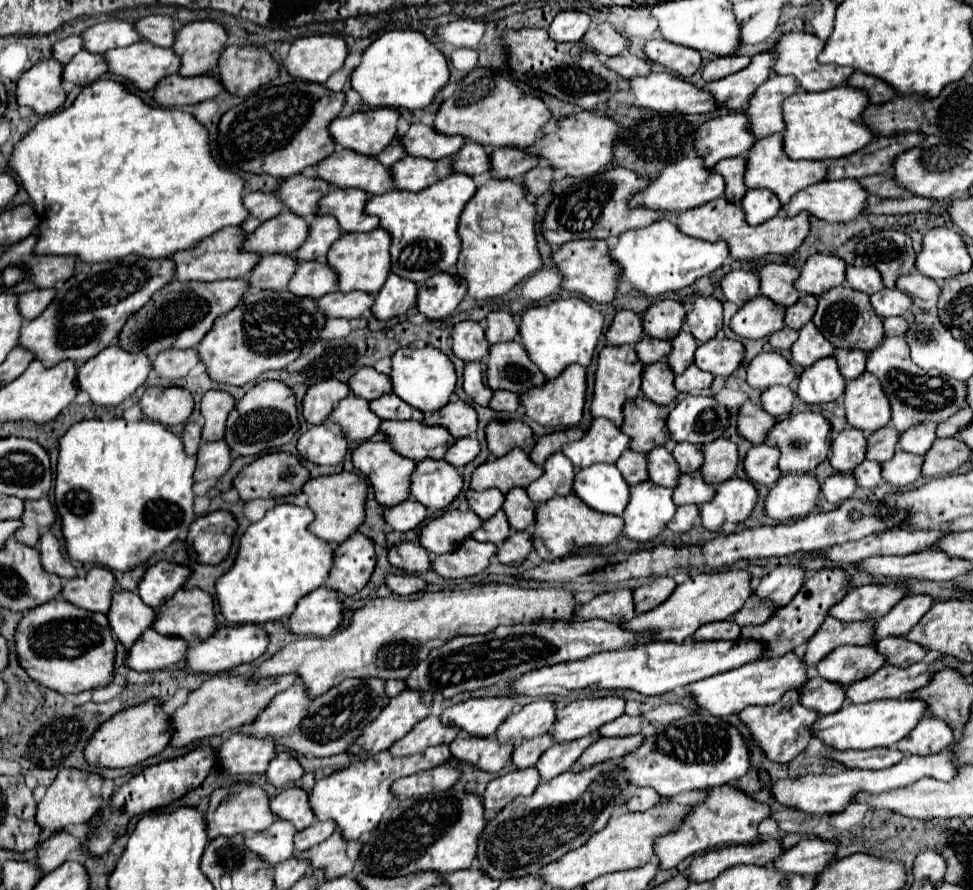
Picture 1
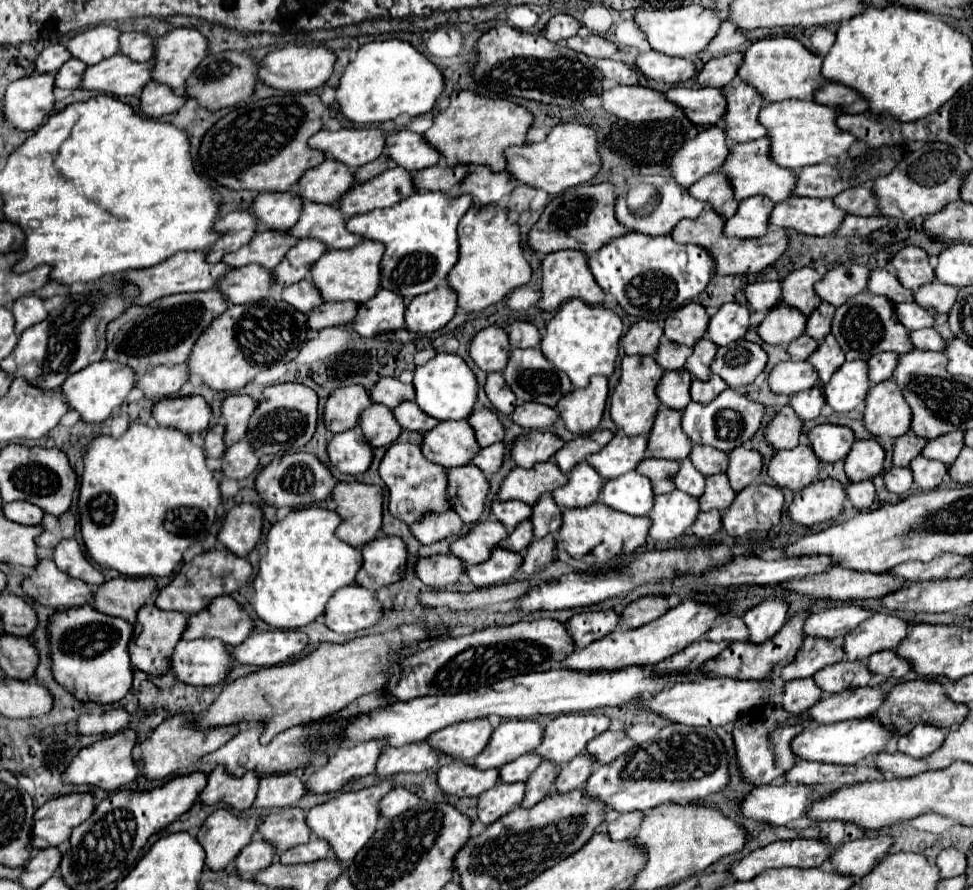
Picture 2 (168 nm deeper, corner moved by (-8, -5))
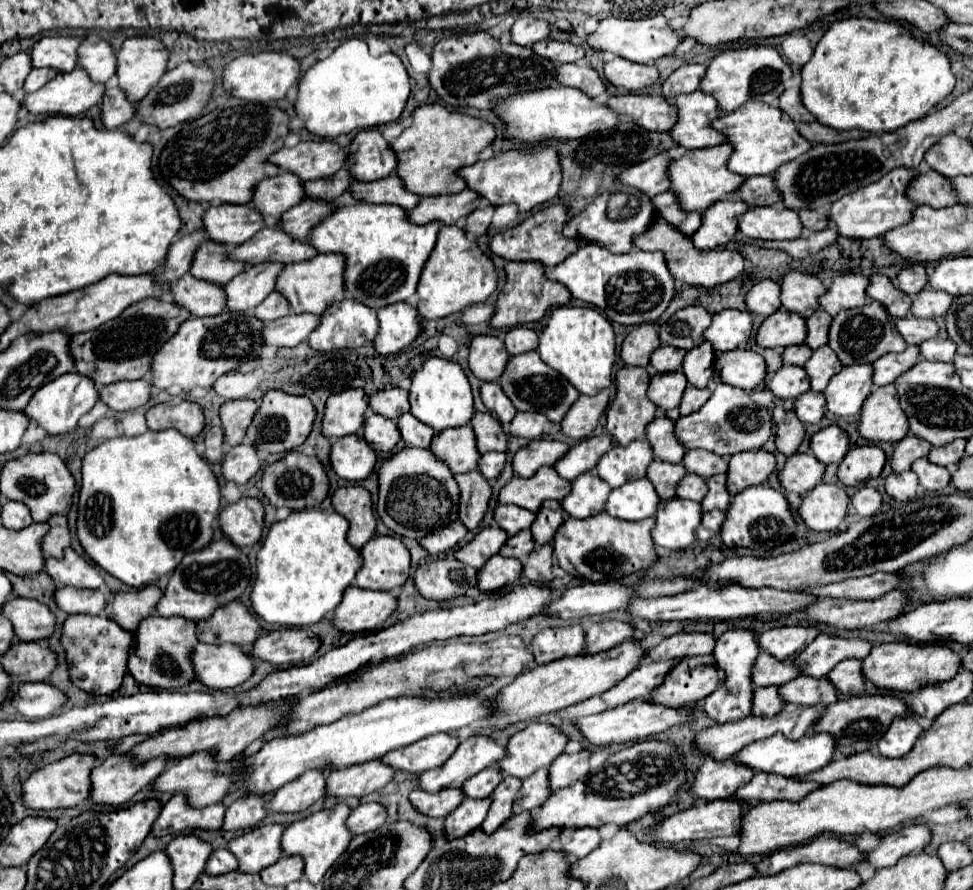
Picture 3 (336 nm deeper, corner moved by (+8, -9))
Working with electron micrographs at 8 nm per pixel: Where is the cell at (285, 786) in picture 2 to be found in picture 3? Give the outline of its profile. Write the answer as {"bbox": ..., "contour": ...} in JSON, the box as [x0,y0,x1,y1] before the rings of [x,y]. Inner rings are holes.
{"bbox":[222,799,266,831],"contour":[[[238,799],[234,801],[224,815],[222,831],[238,831],[238,829],[250,829],[258,825],[264,817],[264,801],[266,799]]]}

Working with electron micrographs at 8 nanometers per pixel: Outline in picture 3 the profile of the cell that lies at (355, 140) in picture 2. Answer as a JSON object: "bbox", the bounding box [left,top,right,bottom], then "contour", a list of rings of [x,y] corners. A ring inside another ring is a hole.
{"bbox":[268,141,346,181],"contour":[[[304,141],[292,149],[280,149],[268,163],[294,173],[300,181],[332,177],[346,165],[346,153],[332,141]]]}

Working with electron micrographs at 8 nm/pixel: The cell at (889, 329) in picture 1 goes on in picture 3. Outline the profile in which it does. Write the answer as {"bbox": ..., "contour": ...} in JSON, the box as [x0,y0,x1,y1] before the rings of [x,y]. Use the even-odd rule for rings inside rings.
{"bbox":[920,339,956,363],"contour":[[[930,339],[928,343],[920,345],[922,349],[922,357],[928,361],[944,361],[944,363],[952,363],[956,357],[956,343],[952,339]]]}

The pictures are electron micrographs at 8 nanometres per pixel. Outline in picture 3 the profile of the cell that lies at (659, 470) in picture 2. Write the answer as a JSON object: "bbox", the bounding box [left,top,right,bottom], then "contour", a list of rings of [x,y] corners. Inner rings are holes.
{"bbox":[648,459,686,501],"contour":[[[654,459],[652,467],[648,467],[648,479],[654,483],[662,501],[676,497],[676,487],[684,477],[686,477],[686,469],[682,463],[672,465],[672,463]]]}

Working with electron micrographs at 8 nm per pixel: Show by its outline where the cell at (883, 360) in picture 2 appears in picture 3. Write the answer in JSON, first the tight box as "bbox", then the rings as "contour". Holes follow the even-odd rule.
{"bbox":[874,345,920,385],"contour":[[[908,345],[904,353],[888,353],[880,361],[874,363],[874,383],[880,385],[890,385],[894,383],[904,371],[914,367],[920,361],[920,347],[918,345]]]}

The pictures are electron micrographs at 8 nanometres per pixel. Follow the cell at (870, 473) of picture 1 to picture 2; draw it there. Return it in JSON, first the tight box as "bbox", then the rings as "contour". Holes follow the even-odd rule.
{"bbox":[882,469,914,493],"contour":[[[888,469],[882,473],[882,479],[884,479],[884,485],[888,491],[892,493],[908,493],[912,487],[914,487],[914,481],[912,481],[912,473],[908,469]]]}

